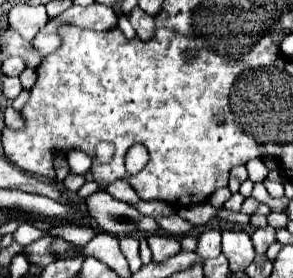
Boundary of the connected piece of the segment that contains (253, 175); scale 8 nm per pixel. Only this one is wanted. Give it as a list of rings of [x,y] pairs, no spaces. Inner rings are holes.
[[[252,159],[252,161],[248,161],[246,163],[246,169],[248,169],[248,179],[250,181],[264,181],[266,179],[266,175],[268,175],[268,169],[264,167],[264,163],[262,163],[262,159]]]

